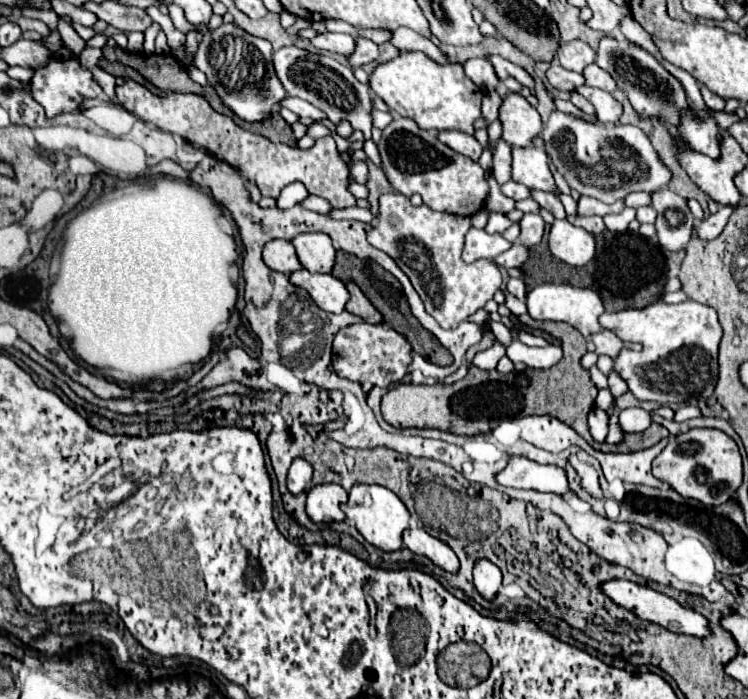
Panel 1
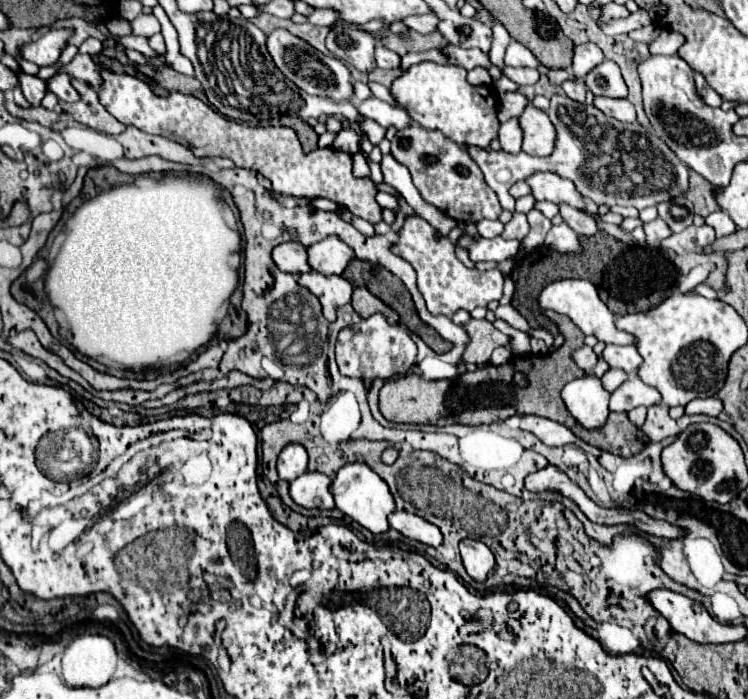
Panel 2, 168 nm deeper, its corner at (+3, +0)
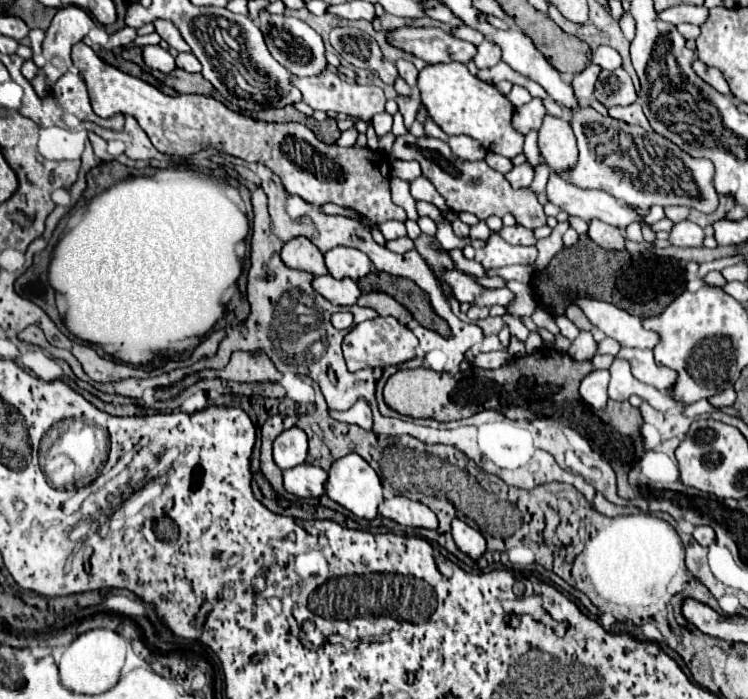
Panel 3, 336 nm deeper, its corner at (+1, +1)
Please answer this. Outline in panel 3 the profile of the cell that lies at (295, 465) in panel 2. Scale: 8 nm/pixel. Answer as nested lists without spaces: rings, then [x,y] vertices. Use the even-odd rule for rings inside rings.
[[[300,427],[282,431],[274,441],[274,461],[280,469],[290,469],[304,463],[308,457],[306,433]]]

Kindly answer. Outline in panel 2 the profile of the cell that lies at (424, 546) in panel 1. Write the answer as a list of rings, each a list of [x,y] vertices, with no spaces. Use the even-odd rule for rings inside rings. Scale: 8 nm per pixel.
[[[396,510],[388,520],[390,520],[390,526],[394,530],[398,530],[400,534],[404,534],[406,538],[418,540],[432,548],[440,548],[440,544],[442,544],[442,532],[434,524],[426,522],[424,518],[420,518],[416,514]]]

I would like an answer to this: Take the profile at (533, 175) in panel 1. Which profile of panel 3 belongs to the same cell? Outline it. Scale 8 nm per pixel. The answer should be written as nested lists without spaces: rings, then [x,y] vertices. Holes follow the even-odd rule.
[[[550,173],[546,195],[548,195],[550,203],[558,205],[568,215],[580,217],[584,221],[600,219],[600,221],[620,227],[620,229],[626,229],[630,223],[648,225],[642,215],[638,215],[634,209],[616,201],[612,195],[608,195],[604,191],[580,189],[554,173]]]

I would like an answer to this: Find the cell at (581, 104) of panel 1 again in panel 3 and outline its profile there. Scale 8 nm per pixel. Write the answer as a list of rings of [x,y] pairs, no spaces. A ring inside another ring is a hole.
[[[592,63],[590,67],[586,67],[582,73],[578,73],[572,79],[572,87],[574,87],[574,91],[576,91],[581,104],[590,105],[594,99],[594,83],[596,83],[600,71],[602,71],[602,67]]]

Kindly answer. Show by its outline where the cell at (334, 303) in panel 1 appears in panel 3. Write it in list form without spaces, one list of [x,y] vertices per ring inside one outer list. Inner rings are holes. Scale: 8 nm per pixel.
[[[322,275],[316,277],[312,285],[332,305],[354,305],[360,297],[360,289],[352,279],[334,279],[332,275]]]

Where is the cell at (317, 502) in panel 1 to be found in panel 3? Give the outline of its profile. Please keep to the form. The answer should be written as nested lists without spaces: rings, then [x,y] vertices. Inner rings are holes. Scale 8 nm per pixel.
[[[302,463],[292,469],[282,471],[284,489],[298,497],[320,497],[324,493],[326,471],[312,463]]]

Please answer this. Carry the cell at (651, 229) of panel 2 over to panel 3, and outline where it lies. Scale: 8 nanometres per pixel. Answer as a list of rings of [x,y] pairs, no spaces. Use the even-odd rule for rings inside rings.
[[[680,221],[674,225],[670,239],[674,247],[702,247],[704,241],[704,231],[692,221]]]

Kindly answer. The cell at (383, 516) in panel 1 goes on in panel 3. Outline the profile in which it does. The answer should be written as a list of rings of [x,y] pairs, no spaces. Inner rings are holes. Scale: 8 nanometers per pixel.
[[[348,453],[330,465],[328,479],[324,483],[324,493],[338,505],[364,519],[374,519],[378,515],[378,503],[384,499],[380,477],[358,453]]]

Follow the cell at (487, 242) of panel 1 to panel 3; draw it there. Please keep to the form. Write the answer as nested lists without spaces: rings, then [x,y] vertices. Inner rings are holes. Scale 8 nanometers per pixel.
[[[492,235],[488,239],[488,245],[484,247],[484,259],[482,265],[486,269],[490,267],[506,267],[506,265],[532,265],[536,261],[536,247],[520,247],[520,245],[510,245],[502,237]]]

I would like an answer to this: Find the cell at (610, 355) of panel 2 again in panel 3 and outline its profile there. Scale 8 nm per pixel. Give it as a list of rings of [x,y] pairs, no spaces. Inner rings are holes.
[[[620,349],[618,357],[630,361],[632,375],[636,379],[656,387],[658,391],[670,391],[678,377],[678,373],[674,369],[656,365],[652,349]]]

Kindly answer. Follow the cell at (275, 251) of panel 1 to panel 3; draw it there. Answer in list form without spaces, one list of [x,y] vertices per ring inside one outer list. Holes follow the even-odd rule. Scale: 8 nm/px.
[[[294,237],[282,247],[282,261],[292,269],[302,269],[312,275],[328,275],[322,251],[306,237]]]

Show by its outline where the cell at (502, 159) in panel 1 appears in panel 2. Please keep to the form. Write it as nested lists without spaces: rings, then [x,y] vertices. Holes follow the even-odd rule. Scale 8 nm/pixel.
[[[512,118],[512,120],[504,122],[504,124],[500,124],[498,140],[500,140],[500,146],[502,146],[504,152],[510,152],[510,154],[520,152],[522,132],[520,132],[520,126],[518,126],[518,118]]]

